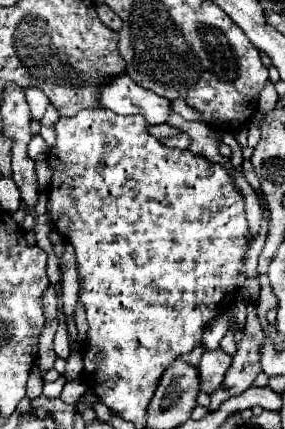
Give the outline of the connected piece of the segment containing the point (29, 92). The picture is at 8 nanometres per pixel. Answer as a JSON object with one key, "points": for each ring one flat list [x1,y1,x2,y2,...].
{"points":[[27,88,25,90,25,100,29,104,29,110,31,110,31,120,35,122,41,122,47,106,49,106,49,100,43,92,39,92,39,88]]}

